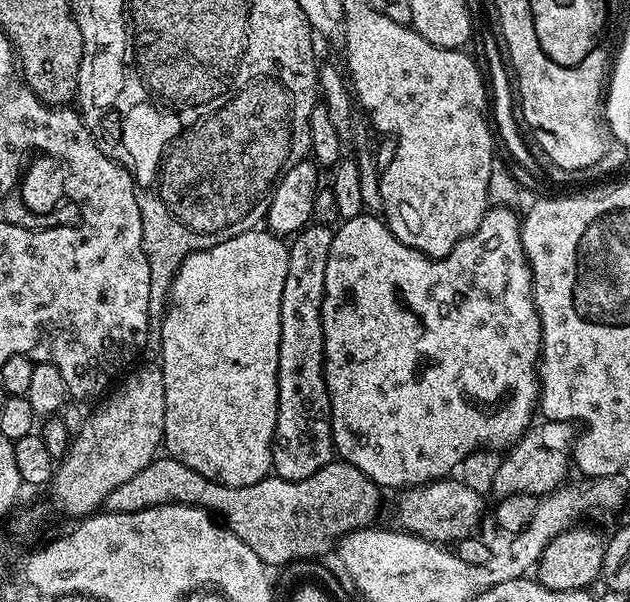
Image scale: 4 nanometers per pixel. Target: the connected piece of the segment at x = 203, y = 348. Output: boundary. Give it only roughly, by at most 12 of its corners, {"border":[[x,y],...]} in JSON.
{"border":[[289,246],[194,250],[161,324],[163,446],[272,473]]}

